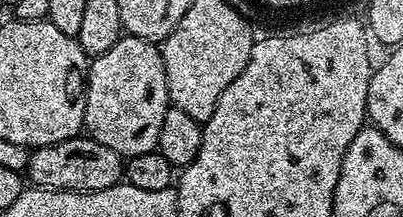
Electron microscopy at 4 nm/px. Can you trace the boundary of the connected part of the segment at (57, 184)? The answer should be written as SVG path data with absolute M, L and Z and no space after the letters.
M81 134L57 144L31 149L26 176L37 188L49 188L55 192L97 192L112 188L125 179L125 161L110 150L110 146L102 146L102 142L92 136Z

